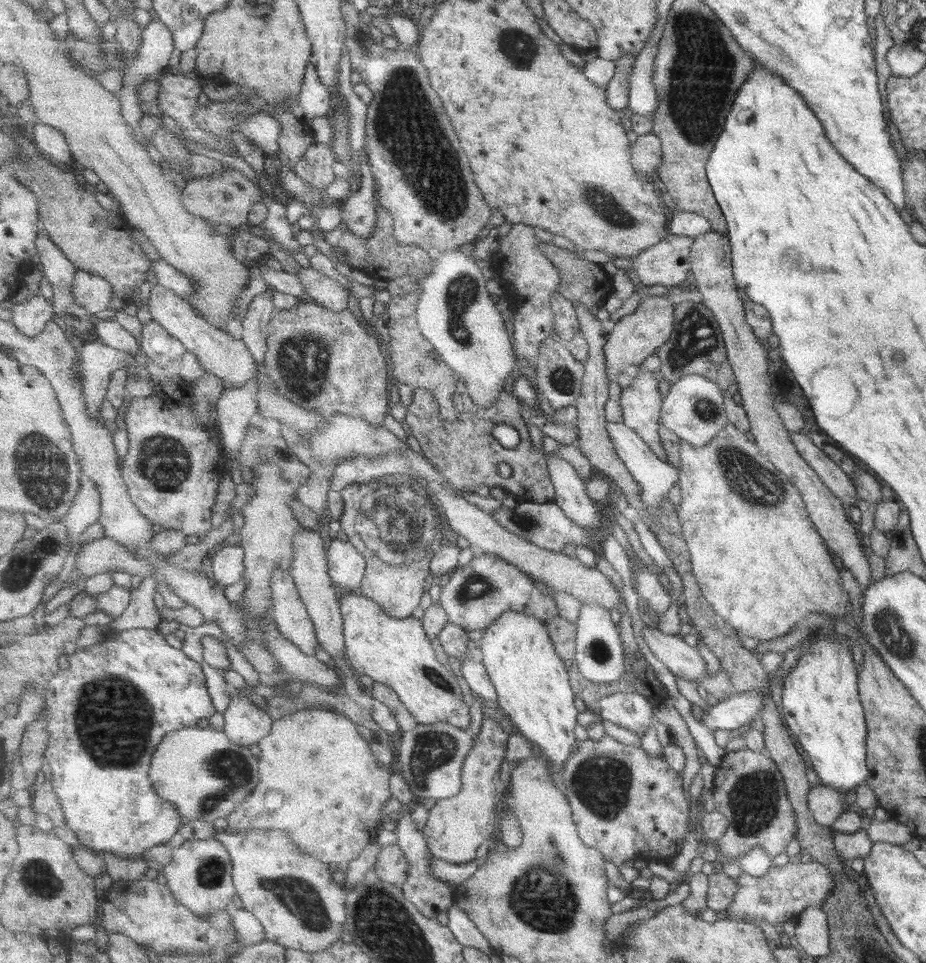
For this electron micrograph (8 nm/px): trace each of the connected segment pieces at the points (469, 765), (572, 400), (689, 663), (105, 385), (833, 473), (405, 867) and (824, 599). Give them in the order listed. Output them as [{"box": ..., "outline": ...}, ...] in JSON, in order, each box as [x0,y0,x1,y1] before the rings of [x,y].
[{"box":[423,715,512,864],"outline":[[[485,715],[481,731],[474,735],[474,749],[464,763],[462,771],[462,792],[452,798],[436,799],[435,805],[429,809],[429,817],[423,830],[428,840],[430,852],[450,864],[468,863],[476,860],[480,846],[491,842],[494,826],[494,810],[502,795],[503,780],[501,770],[506,762],[512,733],[500,725],[500,721],[492,715]]]},{"box":[537,339,585,410],"outline":[[[562,339],[544,342],[539,360],[537,381],[543,400],[556,410],[576,405],[584,390],[585,363],[574,357]]]},{"box":[643,626,708,683],"outline":[[[645,626],[643,632],[649,648],[675,676],[699,683],[699,679],[708,674],[699,650],[690,646],[680,635],[671,635],[652,626]]]},{"box":[80,338,134,419],"outline":[[[93,338],[81,343],[80,351],[84,362],[88,409],[92,417],[100,419],[100,410],[106,402],[114,373],[120,368],[127,369],[134,355],[126,350],[110,348],[106,343]]]},{"box":[789,432,861,507],"outline":[[[789,432],[789,437],[792,443],[796,445],[796,450],[800,456],[816,471],[820,480],[831,490],[832,494],[841,501],[850,502],[854,507],[854,502],[858,502],[861,498],[856,493],[852,479],[808,436]]]},{"box":[374,843,410,883],"outline":[[[398,843],[382,848],[374,868],[379,878],[388,883],[405,883],[410,878],[410,859]]]},{"box":[679,423,851,642],"outline":[[[730,423],[703,447],[682,439],[683,501],[679,514],[702,596],[742,637],[763,642],[788,633],[808,613],[824,613],[836,622],[843,615],[850,617],[851,604],[842,589],[840,566],[812,524],[798,489],[767,456],[760,454],[758,447]]]}]

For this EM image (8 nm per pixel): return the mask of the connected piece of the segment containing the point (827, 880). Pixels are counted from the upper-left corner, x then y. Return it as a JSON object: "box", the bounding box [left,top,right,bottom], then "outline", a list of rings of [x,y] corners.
{"box":[725,861,834,926],"outline":[[[816,861],[798,864],[788,862],[783,866],[772,864],[763,877],[741,874],[735,882],[737,891],[725,914],[734,920],[748,920],[755,924],[763,920],[773,926],[792,920],[808,907],[822,908],[824,899],[832,895],[834,889],[834,878],[830,876],[828,868]]]}

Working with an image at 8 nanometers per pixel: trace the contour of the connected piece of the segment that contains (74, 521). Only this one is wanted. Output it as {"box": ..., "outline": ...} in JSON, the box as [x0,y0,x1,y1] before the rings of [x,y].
{"box":[58,472,102,547],"outline":[[[83,472],[83,487],[72,505],[70,512],[58,519],[68,525],[68,533],[72,537],[73,547],[78,547],[78,538],[102,517],[102,492],[98,490],[96,482]]]}

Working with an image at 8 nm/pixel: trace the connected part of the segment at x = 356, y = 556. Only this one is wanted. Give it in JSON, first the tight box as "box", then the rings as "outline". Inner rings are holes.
{"box":[329,539,367,593],"outline":[[[334,539],[329,548],[330,575],[340,593],[362,589],[367,576],[367,559],[350,541]]]}

